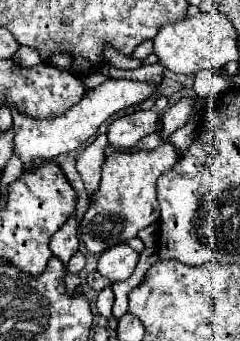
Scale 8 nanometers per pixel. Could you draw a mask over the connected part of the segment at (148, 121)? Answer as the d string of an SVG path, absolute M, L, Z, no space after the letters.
M137 110L133 114L121 116L109 124L107 138L109 144L117 150L133 148L143 136L157 130L159 114L153 110Z

